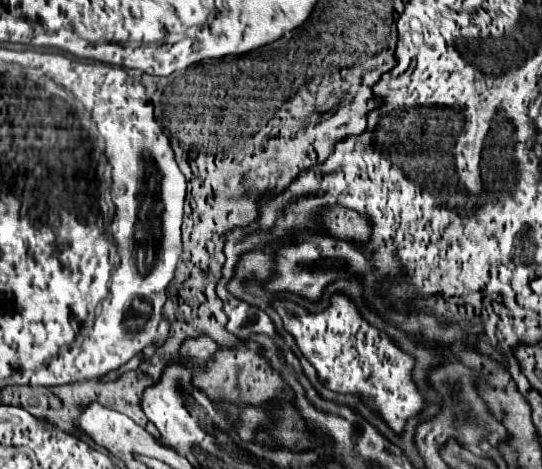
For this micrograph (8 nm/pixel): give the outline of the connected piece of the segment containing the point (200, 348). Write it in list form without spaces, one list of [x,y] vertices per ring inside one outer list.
[[[201,336],[201,338],[197,338],[197,340],[187,340],[187,342],[183,344],[183,348],[181,348],[181,354],[191,356],[193,360],[205,360],[205,358],[211,356],[215,350],[217,350],[215,342],[209,340],[207,336]]]

